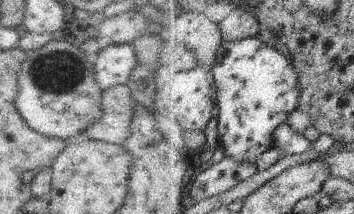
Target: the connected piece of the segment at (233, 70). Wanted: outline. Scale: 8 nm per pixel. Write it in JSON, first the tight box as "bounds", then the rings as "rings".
{"bounds":[211,36,303,159],"rings":[[[258,36],[244,41],[224,41],[211,70],[220,108],[217,118],[221,117],[221,107],[232,107],[232,117],[244,117],[246,159],[258,159],[272,148],[272,143],[262,141],[272,141],[276,129],[288,121],[294,109],[300,108],[303,88],[294,59],[290,61],[282,51]]]}

